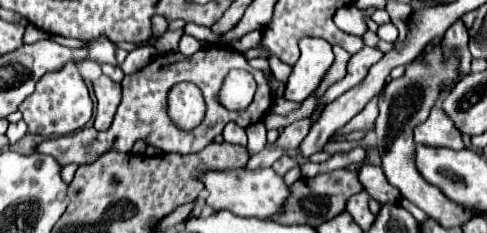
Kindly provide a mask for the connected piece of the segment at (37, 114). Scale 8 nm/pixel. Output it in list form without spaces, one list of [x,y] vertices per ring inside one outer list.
[[[67,64],[57,72],[45,74],[39,80],[39,86],[35,86],[35,92],[21,102],[19,110],[23,114],[25,124],[29,126],[29,132],[41,134],[43,138],[51,138],[51,136],[65,136],[83,128],[93,114],[93,102],[89,98],[89,90],[77,66]]]

